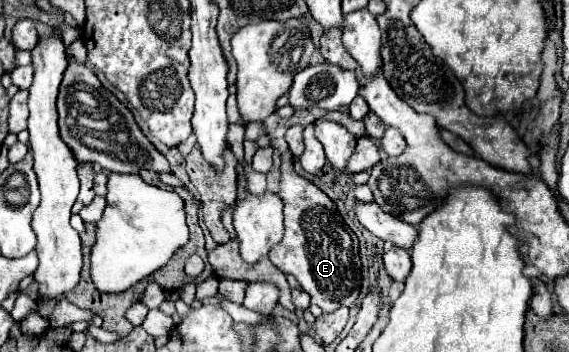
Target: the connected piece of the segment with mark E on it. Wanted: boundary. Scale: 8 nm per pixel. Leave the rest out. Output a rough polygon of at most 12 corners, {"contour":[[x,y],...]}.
{"contour":[[284,138],[284,238],[272,264],[322,312],[360,294],[358,238],[292,170]]}

